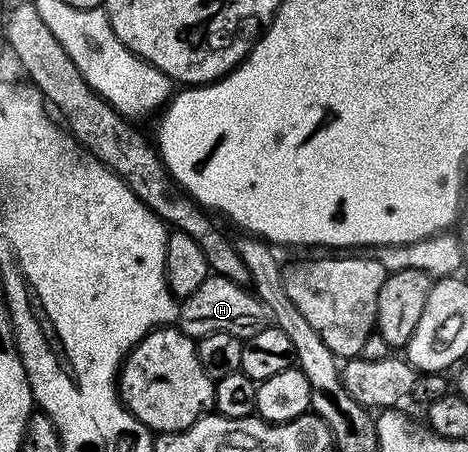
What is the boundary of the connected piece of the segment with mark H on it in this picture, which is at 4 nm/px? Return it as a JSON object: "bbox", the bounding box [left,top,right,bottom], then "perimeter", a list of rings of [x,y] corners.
{"bbox":[177,273,271,341],"perimeter":[[[211,273],[188,298],[181,300],[178,308],[177,328],[197,341],[208,333],[232,333],[242,340],[260,333],[260,329],[271,326],[270,310],[258,300],[253,290],[243,284],[228,281],[228,277],[220,277]]]}

